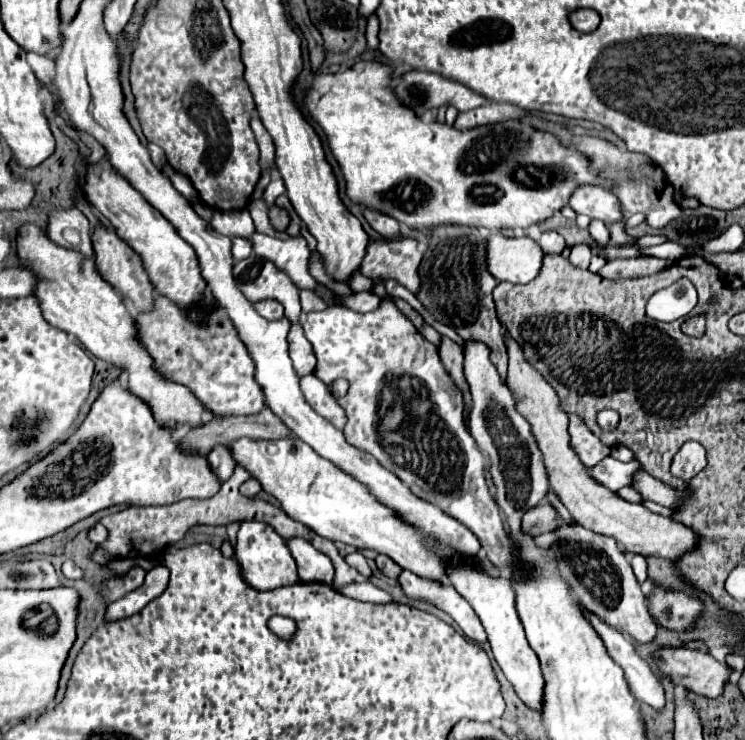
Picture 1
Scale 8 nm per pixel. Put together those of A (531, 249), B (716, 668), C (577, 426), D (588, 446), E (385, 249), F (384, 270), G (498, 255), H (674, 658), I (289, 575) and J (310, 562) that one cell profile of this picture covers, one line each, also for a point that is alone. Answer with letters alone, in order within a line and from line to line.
A G
B H
C D
E F
I
J

